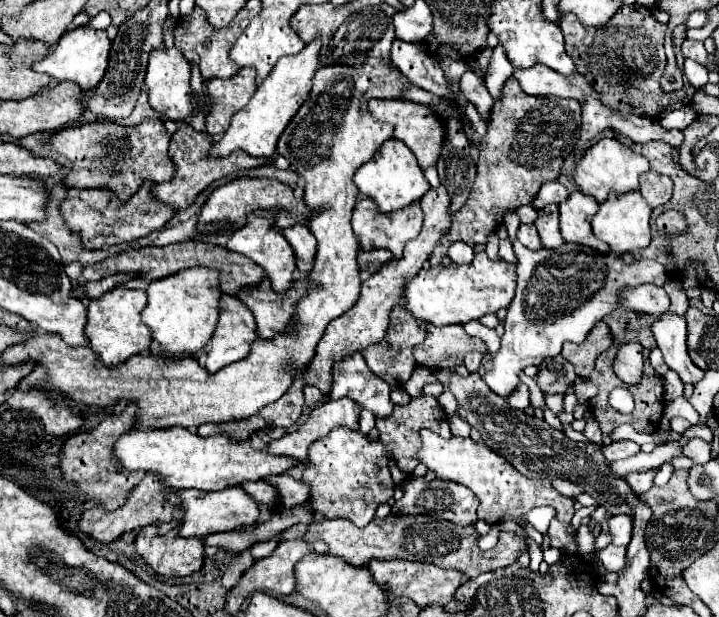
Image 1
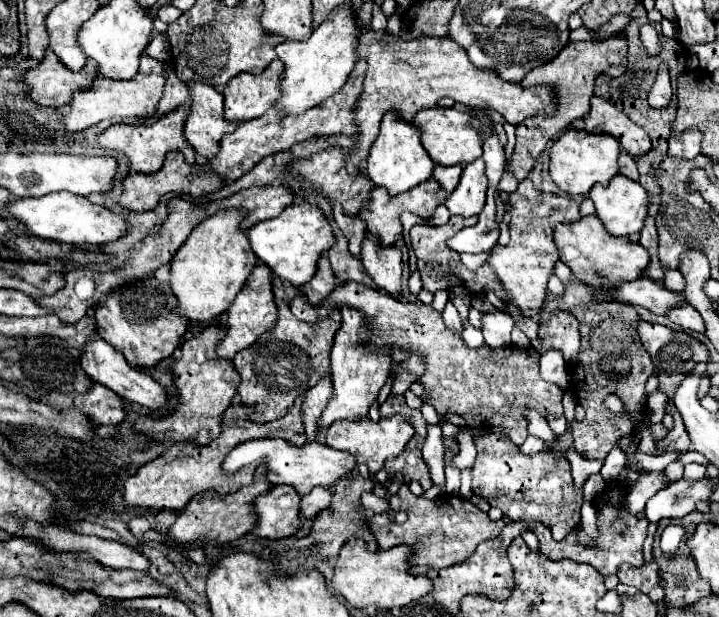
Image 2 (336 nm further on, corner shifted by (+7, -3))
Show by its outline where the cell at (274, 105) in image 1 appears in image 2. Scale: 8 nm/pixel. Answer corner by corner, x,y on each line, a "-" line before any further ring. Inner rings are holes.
349,5
335,7
327,19
313,31
309,41
287,41
275,47
279,61
283,63
281,73
281,97
273,103
279,115
299,115
319,105
327,97
335,95
347,81
355,65
357,47
357,25

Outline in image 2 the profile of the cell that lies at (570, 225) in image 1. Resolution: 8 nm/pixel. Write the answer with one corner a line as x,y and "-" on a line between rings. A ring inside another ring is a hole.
587,215
573,223
559,223
555,227
555,245
559,249
559,259
571,267
579,281
597,287
603,285
603,289
613,287
621,279
637,279
643,273
643,267
649,263
649,253
639,243
629,241
629,237
609,235
597,215

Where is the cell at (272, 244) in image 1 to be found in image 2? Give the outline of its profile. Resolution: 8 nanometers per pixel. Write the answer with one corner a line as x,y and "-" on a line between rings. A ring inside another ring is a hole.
307,199
291,203
275,219
267,219
267,221
261,221
259,225
253,225
247,231
247,237
249,237
251,249
257,253
257,257
275,275
289,281
293,287
301,287
307,281
311,281
311,277
317,271
319,255
323,251
327,251
335,241
329,221
321,213
321,209
313,203
309,203

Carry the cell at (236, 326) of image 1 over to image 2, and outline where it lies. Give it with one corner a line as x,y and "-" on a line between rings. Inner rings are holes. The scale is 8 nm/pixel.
257,261
245,287
239,291
239,295
235,297
235,301
231,303
227,311
227,333
217,345
217,355
223,359
233,359
239,351
253,345
259,335
273,329
275,319
277,319
277,307
275,307
273,291
271,291
271,269
267,269
267,265

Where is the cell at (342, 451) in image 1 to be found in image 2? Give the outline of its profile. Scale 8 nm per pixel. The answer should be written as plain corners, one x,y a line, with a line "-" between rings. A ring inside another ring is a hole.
401,415
381,419
379,423
373,423
371,419
363,419
363,421
335,421
325,431
325,443
329,447
351,453
357,459
357,463
365,463
369,467
371,475
375,475
377,471
383,469
385,459
399,455
403,451
403,447
411,441
411,437
413,437
413,427

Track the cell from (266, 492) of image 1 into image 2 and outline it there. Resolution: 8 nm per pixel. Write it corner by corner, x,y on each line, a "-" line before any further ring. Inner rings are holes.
313,489
311,493
303,495
301,497
301,503
299,503
299,513
307,519
313,519
319,511
323,509
329,509
329,501
331,501
331,491
329,489

